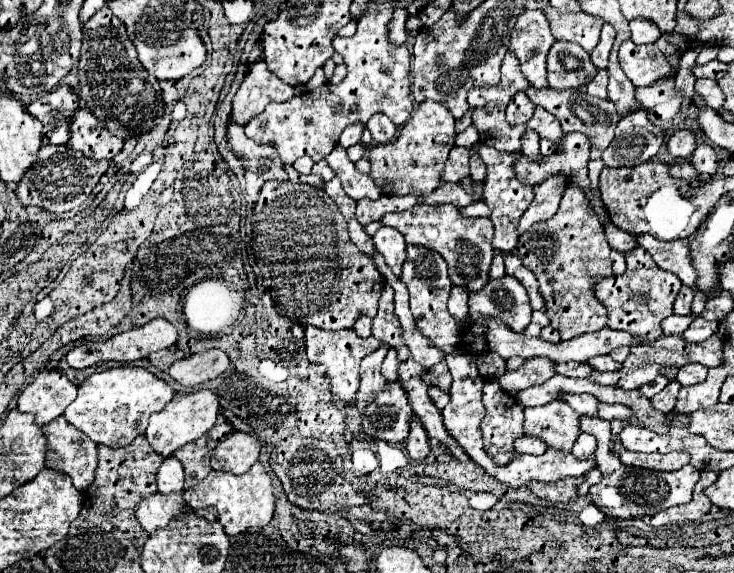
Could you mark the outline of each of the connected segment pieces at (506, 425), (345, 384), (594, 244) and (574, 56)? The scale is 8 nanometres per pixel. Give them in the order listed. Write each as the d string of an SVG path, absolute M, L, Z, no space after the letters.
M496 380L484 384L484 406L486 416L480 424L484 450L492 456L492 460L496 460L496 464L508 464L514 458L512 442L524 434L524 410L496 384Z
M306 326L306 356L310 362L326 366L326 376L330 378L330 392L338 396L342 402L352 402L358 390L358 370L364 356L374 352L380 346L380 340L374 336L360 338L354 330L340 330L340 332L324 332L322 328Z
M568 184L558 212L550 220L538 222L524 232L516 252L522 264L538 278L540 292L546 300L546 316L550 318L550 326L560 332L562 340L602 330L608 324L606 306L596 298L594 286L612 276L610 246L598 216L588 208L588 198L582 188Z
M554 42L548 52L548 84L554 90L578 88L596 76L590 54L572 42Z

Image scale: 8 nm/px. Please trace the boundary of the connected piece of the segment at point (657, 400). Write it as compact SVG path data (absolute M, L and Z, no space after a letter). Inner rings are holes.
M670 380L668 386L662 392L658 392L654 398L650 398L652 406L656 410L660 410L660 412L672 412L674 410L674 404L676 404L678 390L680 390L680 384L676 380Z

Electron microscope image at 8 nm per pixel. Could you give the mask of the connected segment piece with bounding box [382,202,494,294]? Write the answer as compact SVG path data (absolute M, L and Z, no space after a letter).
M416 204L410 210L404 210L402 214L386 214L382 218L382 224L396 228L398 232L404 234L408 244L416 246L426 246L436 250L448 264L448 274L452 282L460 288L464 288L468 294L480 292L490 276L490 264L494 258L494 248L492 248L492 222L490 218L466 218L462 216L460 208L454 204Z

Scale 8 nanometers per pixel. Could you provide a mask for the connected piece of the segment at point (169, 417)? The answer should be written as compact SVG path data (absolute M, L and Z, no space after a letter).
M198 390L198 392L190 392L190 394L176 394L162 412L156 412L150 416L150 424L144 432L144 436L148 438L150 446L162 454L162 456L170 456L174 450L178 450L180 446L198 440L200 436L204 436L218 418L218 398L212 390Z

